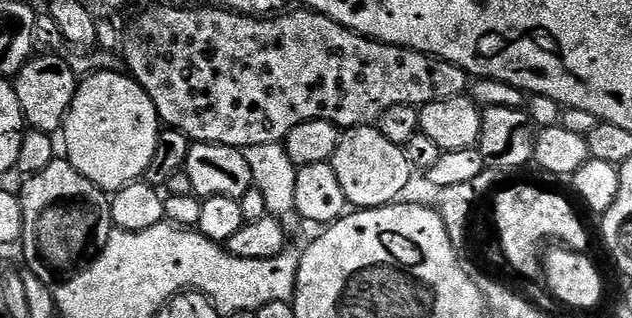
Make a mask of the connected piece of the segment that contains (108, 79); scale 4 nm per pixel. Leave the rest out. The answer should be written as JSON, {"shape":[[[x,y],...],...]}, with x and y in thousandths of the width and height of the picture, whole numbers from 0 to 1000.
{"shape":[[[147,226],[138,239],[131,239],[123,258],[123,283],[114,311],[111,343],[104,352],[104,374],[98,384],[95,409],[95,443],[104,453],[104,481],[101,481],[103,503],[114,513],[114,525],[120,525],[120,538],[127,538],[127,550],[133,550],[133,563],[139,563],[158,597],[169,610],[179,613],[187,597],[195,594],[198,582],[207,582],[212,569],[229,560],[231,528],[234,513],[241,513],[241,484],[247,475],[247,450],[250,447],[250,425],[253,415],[253,384],[250,377],[250,352],[241,324],[241,311],[231,296],[218,267],[210,242],[201,236],[198,226]]]}

